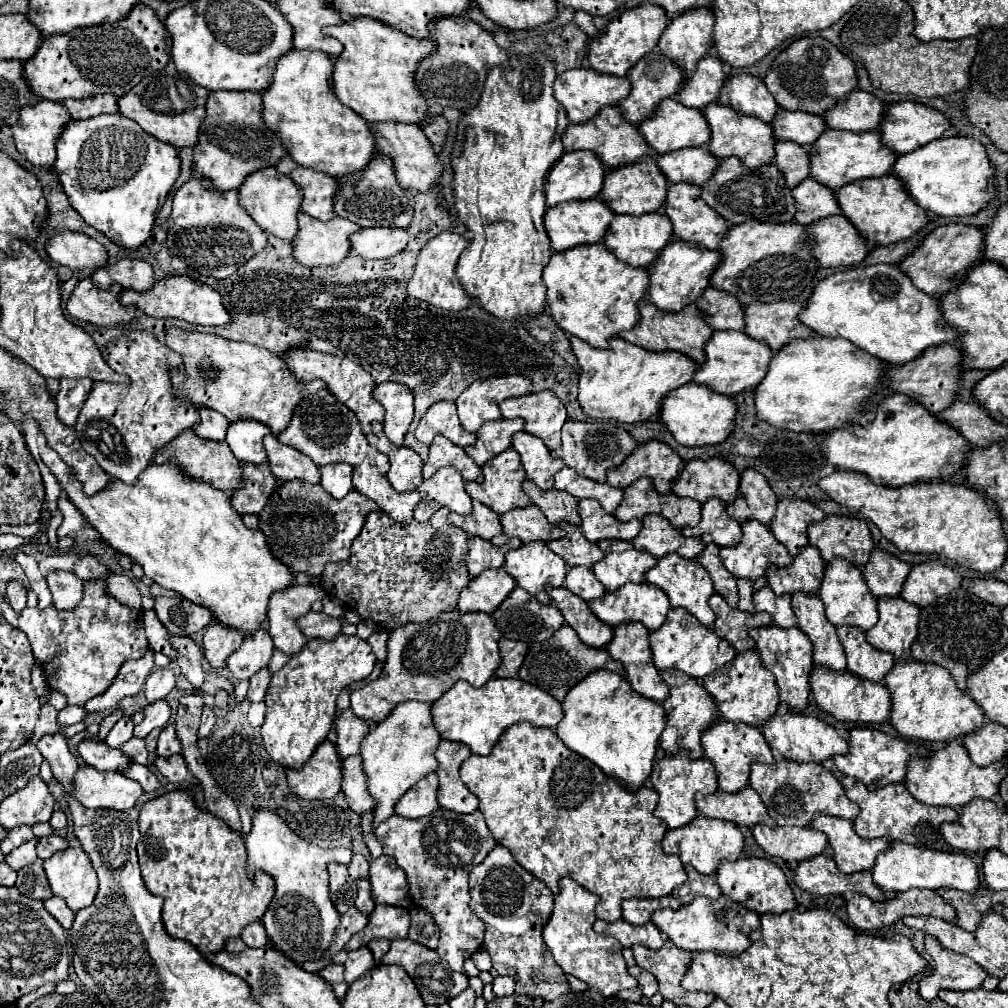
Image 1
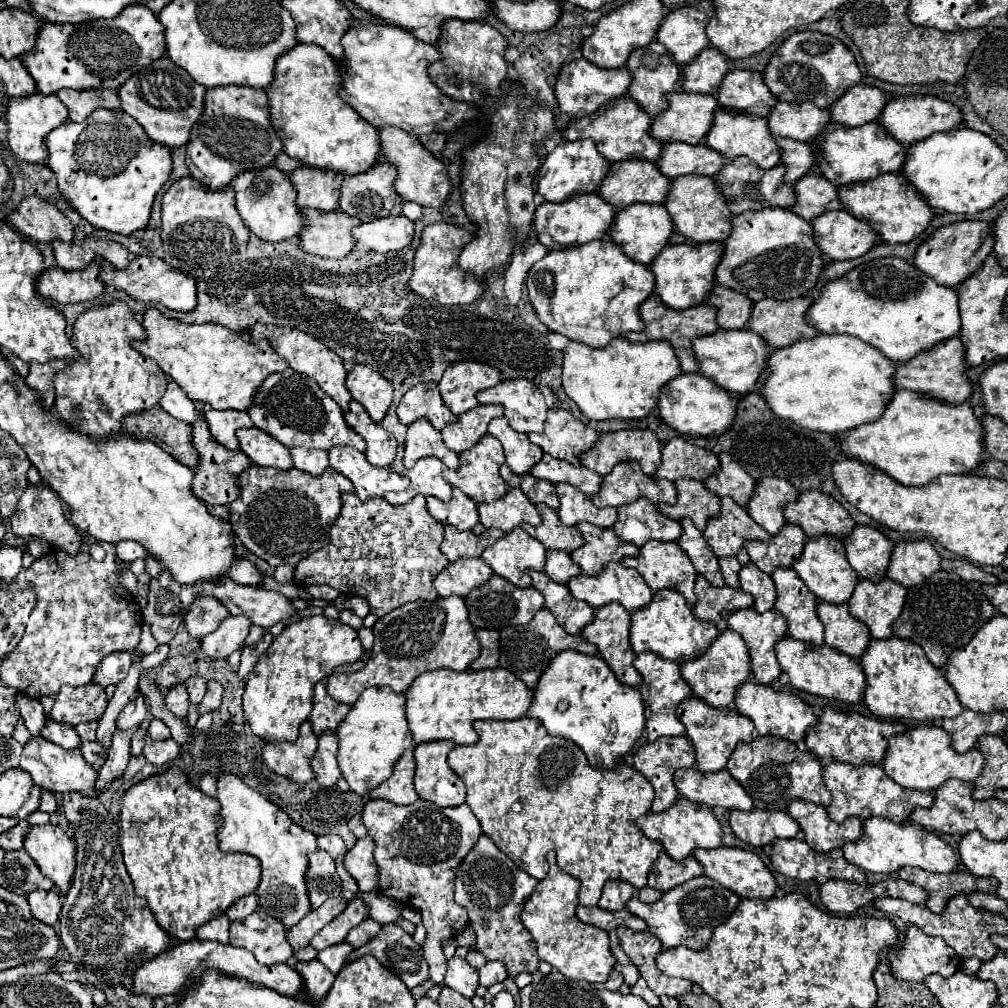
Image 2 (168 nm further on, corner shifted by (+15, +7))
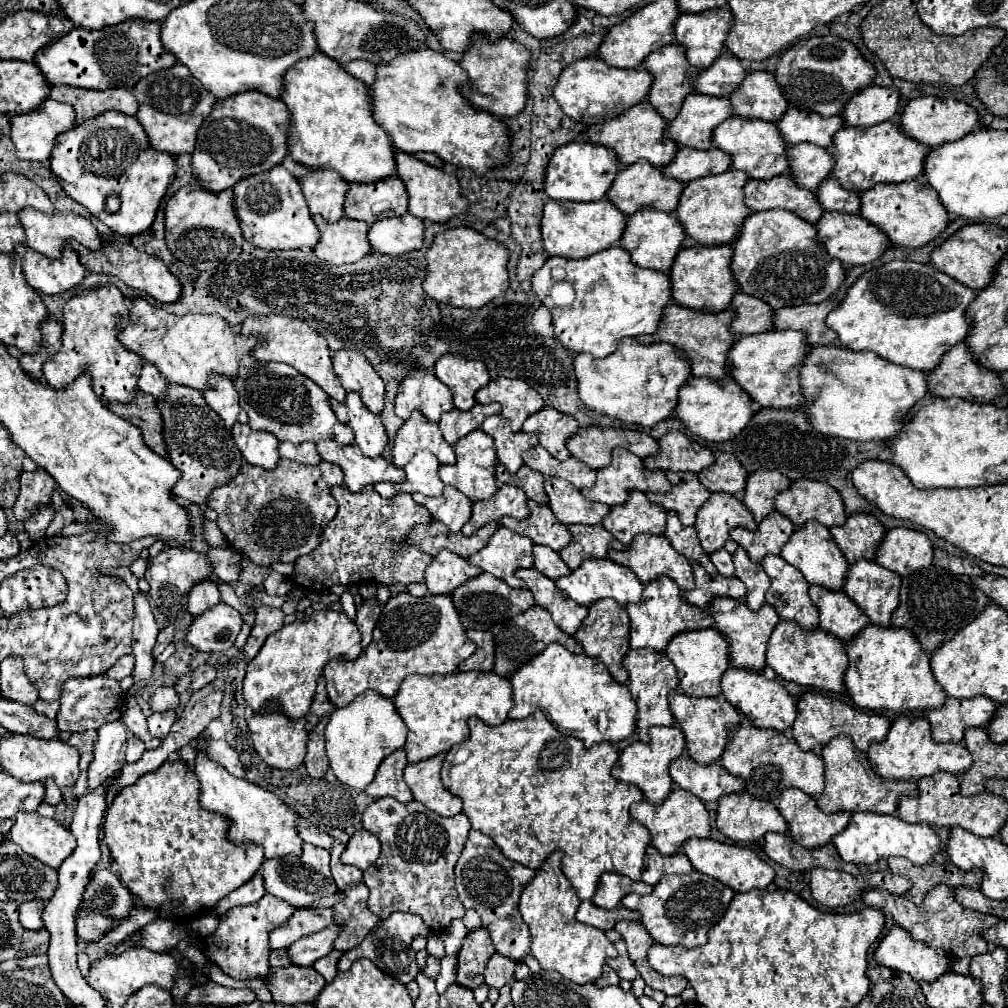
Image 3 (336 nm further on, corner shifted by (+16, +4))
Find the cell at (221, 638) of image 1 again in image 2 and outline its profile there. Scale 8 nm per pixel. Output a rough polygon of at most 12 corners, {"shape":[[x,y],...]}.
{"shape":[[197,597],[185,615],[187,633],[199,641],[229,611],[217,599]]}

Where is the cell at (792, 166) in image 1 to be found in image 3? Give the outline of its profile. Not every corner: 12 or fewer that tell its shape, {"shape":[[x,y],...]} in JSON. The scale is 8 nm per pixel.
{"shape":[[806,142],[788,148],[796,184],[816,190],[832,154]]}

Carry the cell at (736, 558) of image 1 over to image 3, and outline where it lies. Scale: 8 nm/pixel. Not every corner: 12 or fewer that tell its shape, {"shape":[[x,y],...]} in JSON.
{"shape":[[714,492],[696,512],[694,528],[708,554],[736,526],[756,522],[742,500]]}

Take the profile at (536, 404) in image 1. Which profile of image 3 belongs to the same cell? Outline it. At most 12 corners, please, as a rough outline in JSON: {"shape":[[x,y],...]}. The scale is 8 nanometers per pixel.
{"shape":[[498,378],[476,392],[480,404],[500,402],[512,430],[544,408],[524,380]]}

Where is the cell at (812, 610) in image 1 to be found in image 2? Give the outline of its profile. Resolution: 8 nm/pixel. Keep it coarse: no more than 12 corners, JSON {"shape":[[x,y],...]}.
{"shape":[[779,567],[775,611],[787,635],[823,645],[817,597],[793,569]]}

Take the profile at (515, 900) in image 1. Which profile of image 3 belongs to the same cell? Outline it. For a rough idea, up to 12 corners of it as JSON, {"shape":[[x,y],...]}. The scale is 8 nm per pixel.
{"shape":[[474,828],[456,862],[464,908],[496,952],[522,962],[530,932],[518,902],[532,868]]}

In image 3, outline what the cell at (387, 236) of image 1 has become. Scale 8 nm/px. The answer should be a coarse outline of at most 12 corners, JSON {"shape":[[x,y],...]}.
{"shape":[[412,214],[384,218],[368,240],[400,256],[424,244],[424,222]]}

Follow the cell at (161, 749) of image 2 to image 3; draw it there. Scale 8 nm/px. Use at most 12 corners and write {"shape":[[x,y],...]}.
{"shape":[[134,698],[122,712],[122,722],[146,744],[146,750],[160,746],[150,736],[146,716]]}

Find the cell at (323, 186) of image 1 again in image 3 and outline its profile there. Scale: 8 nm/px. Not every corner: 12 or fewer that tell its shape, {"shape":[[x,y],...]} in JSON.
{"shape":[[312,170],[300,186],[312,214],[344,218],[350,184],[338,172]]}

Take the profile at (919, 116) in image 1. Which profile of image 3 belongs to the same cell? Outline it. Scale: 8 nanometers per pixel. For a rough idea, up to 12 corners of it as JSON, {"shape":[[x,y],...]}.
{"shape":[[954,98],[910,100],[900,126],[936,148],[980,128]]}

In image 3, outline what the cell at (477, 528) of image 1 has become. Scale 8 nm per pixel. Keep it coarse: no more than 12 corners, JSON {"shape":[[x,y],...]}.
{"shape":[[452,486],[442,496],[412,498],[452,532],[472,516],[472,502]]}

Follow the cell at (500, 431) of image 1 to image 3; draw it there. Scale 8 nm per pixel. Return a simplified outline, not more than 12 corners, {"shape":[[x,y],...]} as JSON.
{"shape":[[476,404],[468,412],[450,410],[438,426],[454,446],[480,428],[484,418],[500,414],[500,404]]}

